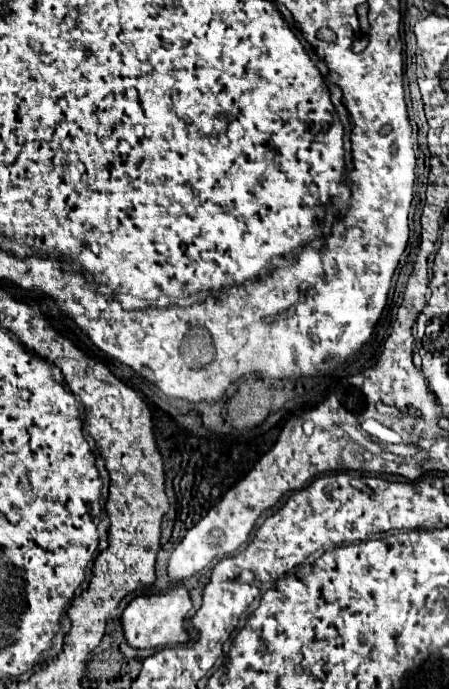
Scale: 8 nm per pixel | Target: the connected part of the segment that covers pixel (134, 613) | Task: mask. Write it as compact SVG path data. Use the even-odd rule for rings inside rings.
M182 583L154 595L134 597L122 615L122 625L128 645L136 649L154 649L154 647L188 643L190 633L186 629L186 615L190 609L192 609L192 601L188 589Z

